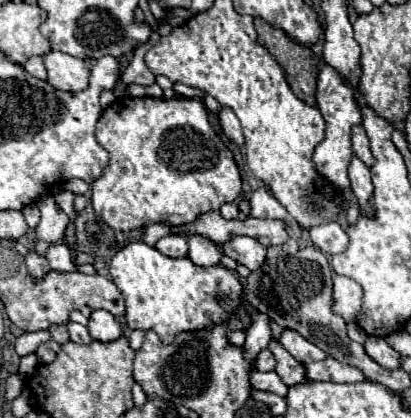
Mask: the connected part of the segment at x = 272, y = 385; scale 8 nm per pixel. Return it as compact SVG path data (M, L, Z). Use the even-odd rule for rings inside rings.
M253 370L251 372L251 386L257 390L275 392L277 396L287 396L287 392L289 392L289 386L285 386L285 382L281 382L281 378L277 378L275 372Z

